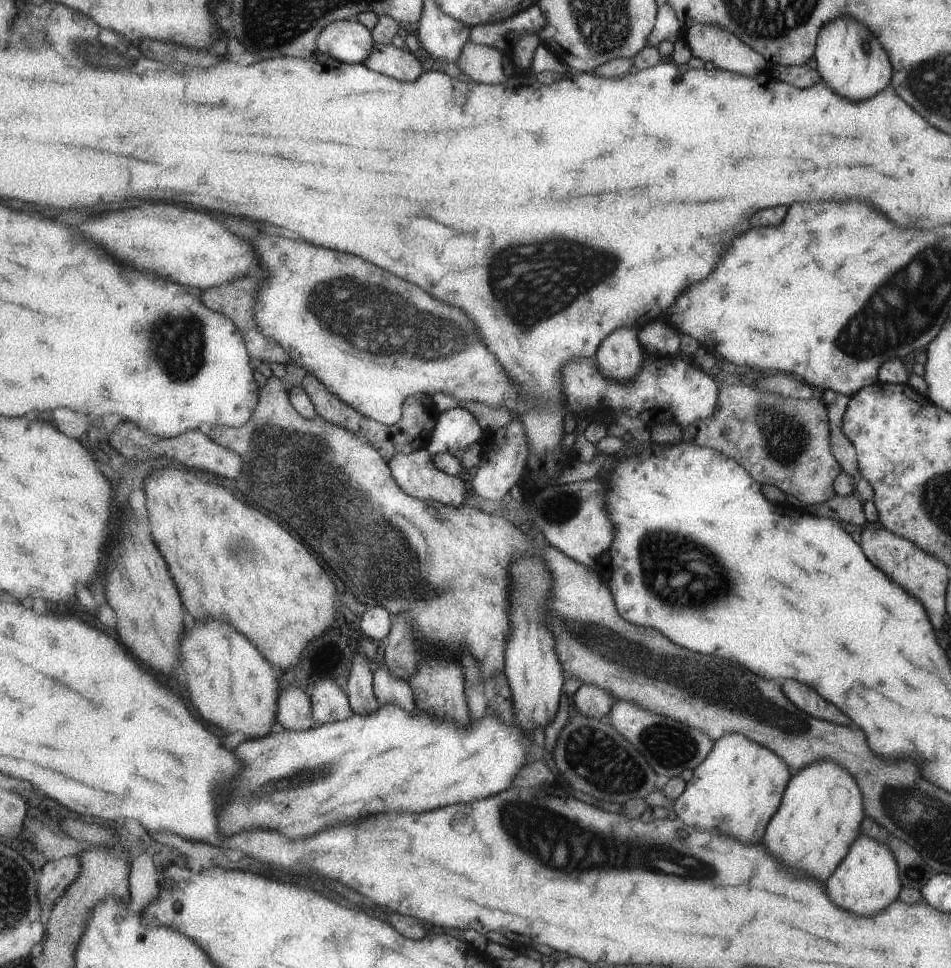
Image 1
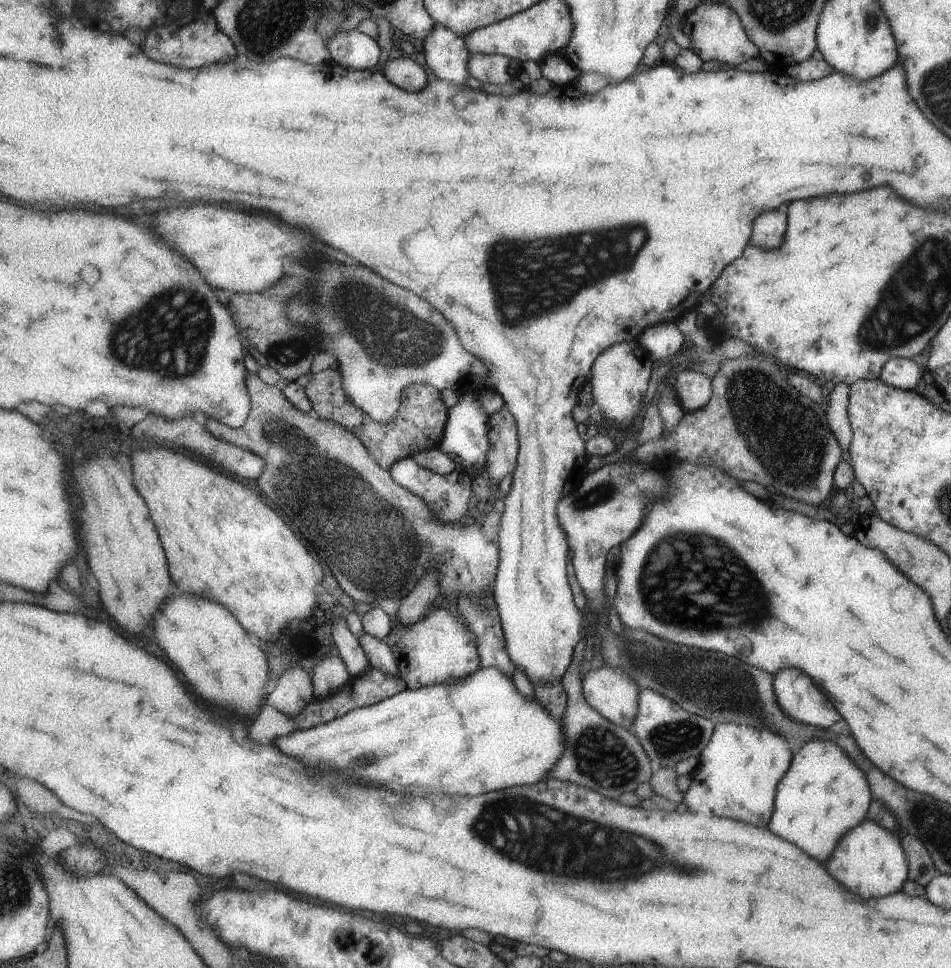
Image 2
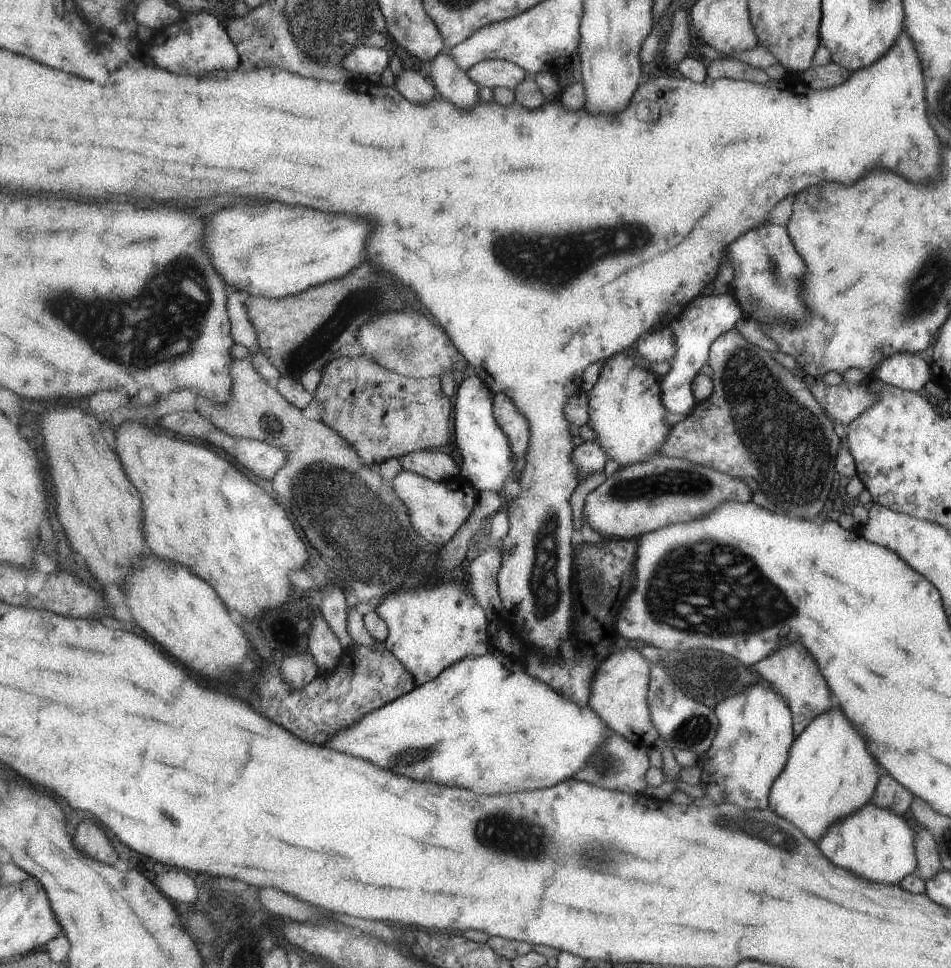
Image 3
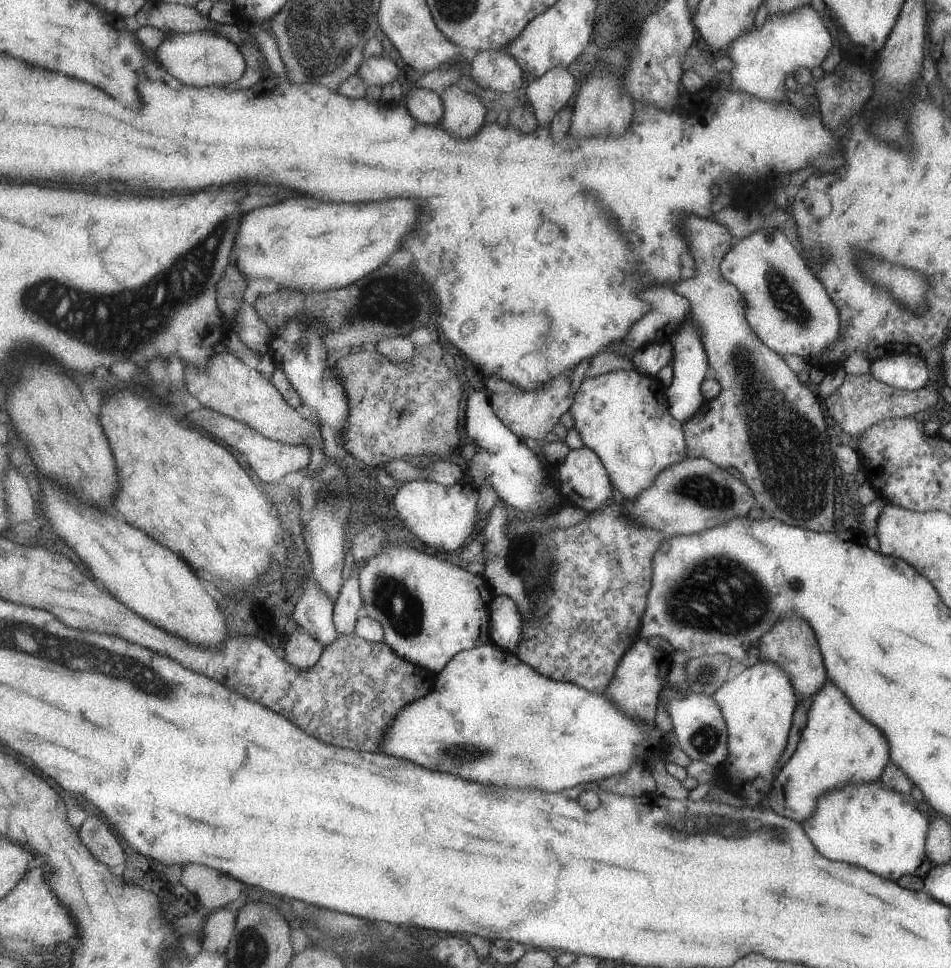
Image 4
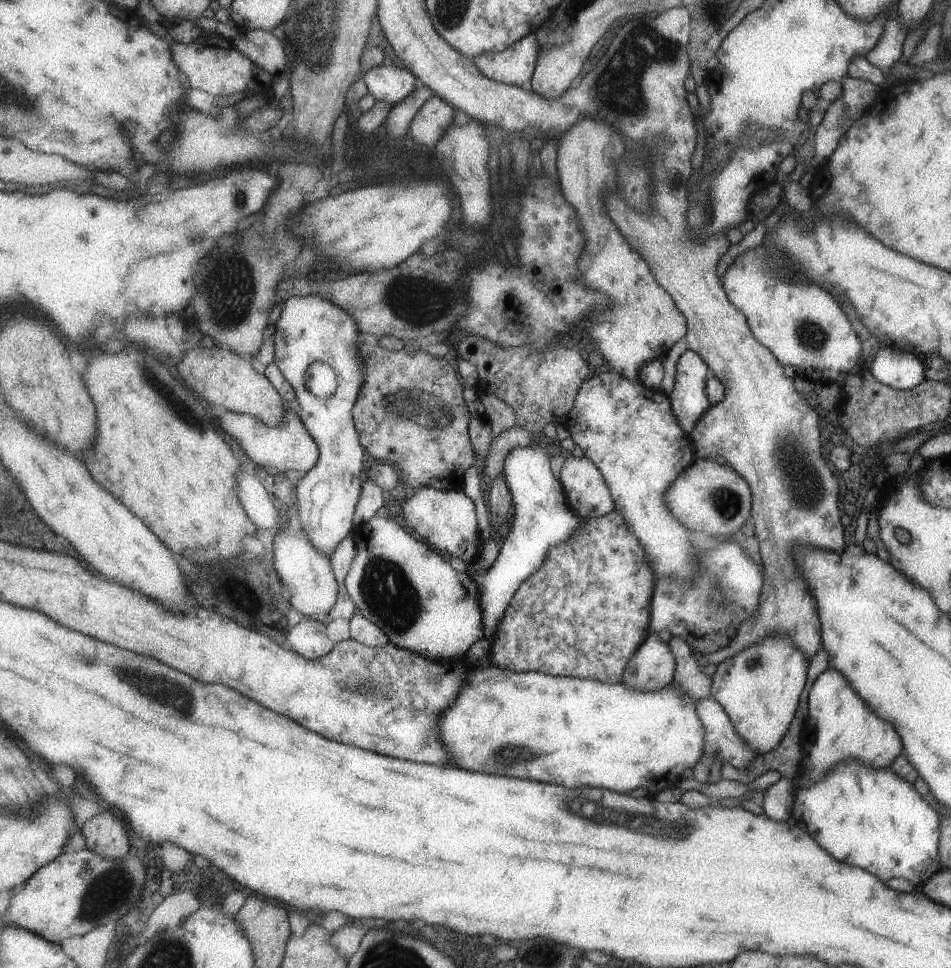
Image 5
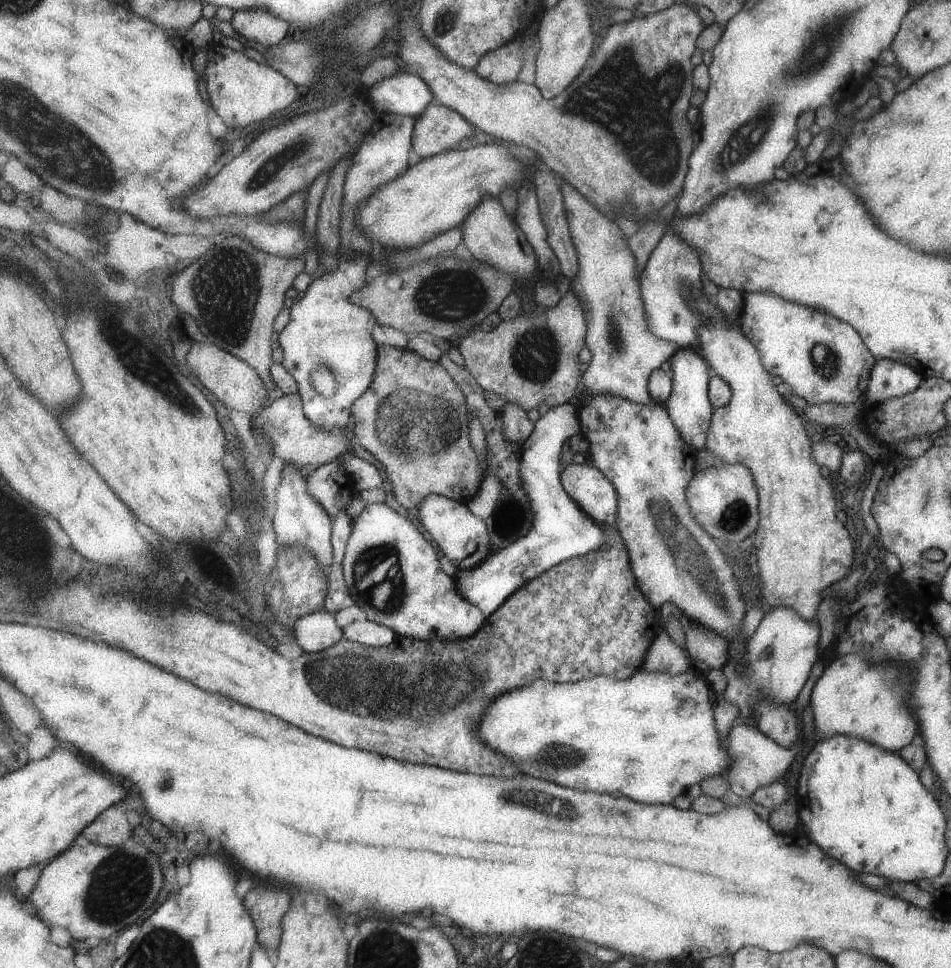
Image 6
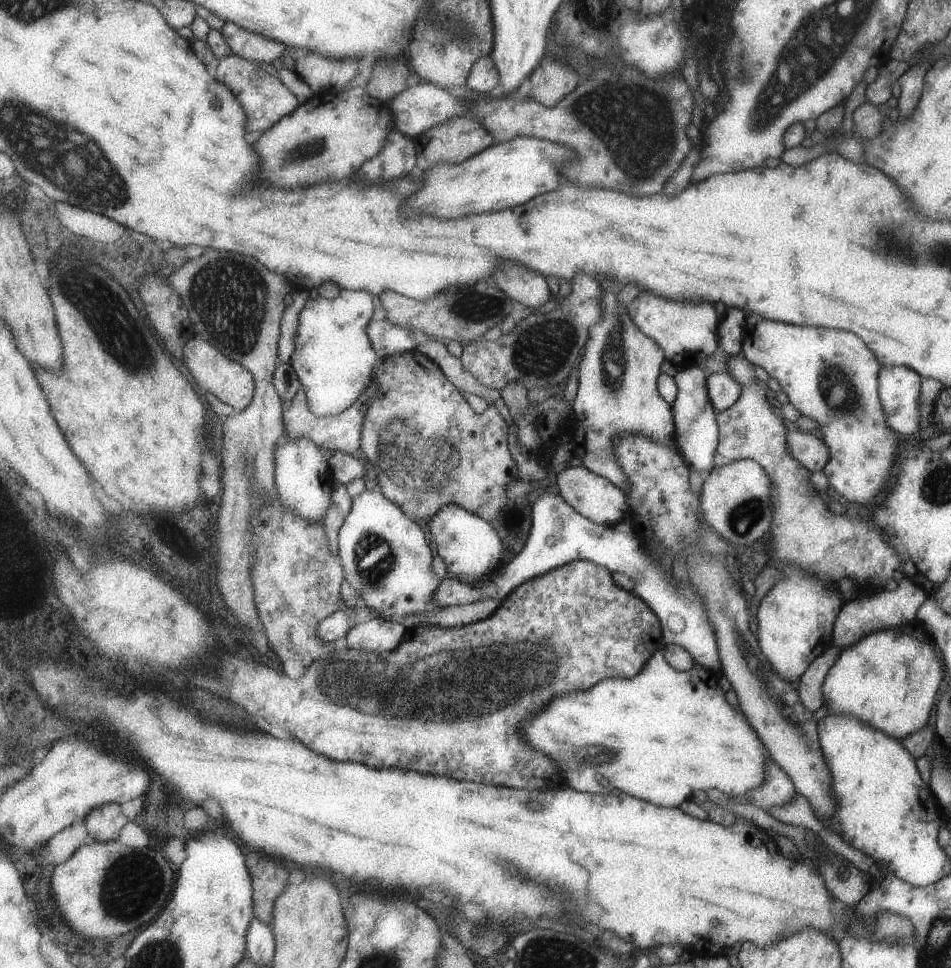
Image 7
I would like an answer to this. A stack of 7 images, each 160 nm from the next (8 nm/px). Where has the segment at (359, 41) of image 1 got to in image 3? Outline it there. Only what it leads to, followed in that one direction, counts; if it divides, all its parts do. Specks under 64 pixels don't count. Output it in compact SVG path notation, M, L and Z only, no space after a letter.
M361 44L344 58L342 64L347 70L364 79L369 74L381 74L389 61L389 54L384 49Z

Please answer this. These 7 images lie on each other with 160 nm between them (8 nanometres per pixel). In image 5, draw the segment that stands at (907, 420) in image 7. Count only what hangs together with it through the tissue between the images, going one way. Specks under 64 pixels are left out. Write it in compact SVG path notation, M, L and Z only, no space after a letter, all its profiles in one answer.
M880 346L867 370L877 382L900 391L908 391L923 380L923 367L913 354Z

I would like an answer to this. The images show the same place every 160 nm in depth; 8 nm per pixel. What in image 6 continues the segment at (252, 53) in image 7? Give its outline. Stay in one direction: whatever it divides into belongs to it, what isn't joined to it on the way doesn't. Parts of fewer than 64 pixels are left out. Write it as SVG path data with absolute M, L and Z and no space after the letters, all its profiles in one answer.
M245 8L234 14L232 27L241 38L273 48L285 41L289 34L287 20L257 8Z

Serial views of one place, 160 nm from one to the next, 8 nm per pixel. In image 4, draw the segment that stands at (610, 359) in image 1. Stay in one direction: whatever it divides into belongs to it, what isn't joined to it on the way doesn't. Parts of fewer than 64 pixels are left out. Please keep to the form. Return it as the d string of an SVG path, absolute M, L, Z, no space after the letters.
M619 369L583 378L568 408L583 446L596 453L625 501L649 487L659 471L686 458L683 429L669 414L666 397L660 381L635 369Z

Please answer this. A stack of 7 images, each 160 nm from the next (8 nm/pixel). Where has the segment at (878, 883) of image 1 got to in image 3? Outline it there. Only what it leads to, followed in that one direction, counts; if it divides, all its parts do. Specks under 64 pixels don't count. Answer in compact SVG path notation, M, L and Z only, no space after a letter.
M869 802L859 811L830 825L817 846L825 852L825 856L829 856L829 860L833 860L833 864L861 878L883 884L899 884L901 879L914 872L917 864L913 835L915 832L901 816Z

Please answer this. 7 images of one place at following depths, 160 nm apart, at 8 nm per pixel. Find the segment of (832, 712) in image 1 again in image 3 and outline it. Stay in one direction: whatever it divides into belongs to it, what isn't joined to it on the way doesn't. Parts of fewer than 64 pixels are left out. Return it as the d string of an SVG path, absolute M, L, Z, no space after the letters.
M791 644L789 648L777 648L771 655L761 659L759 663L750 665L749 668L757 672L761 680L780 695L793 712L793 732L796 735L800 735L817 715L829 710L829 690L825 686L825 680L821 678L815 660L801 646Z

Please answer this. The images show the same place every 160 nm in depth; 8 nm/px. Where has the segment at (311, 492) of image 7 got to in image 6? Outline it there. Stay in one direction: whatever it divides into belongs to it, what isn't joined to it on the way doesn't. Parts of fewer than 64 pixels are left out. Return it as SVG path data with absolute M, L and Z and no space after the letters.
M285 464L281 482L275 492L276 512L273 529L278 544L283 547L300 545L316 556L324 574L328 576L334 563L334 546L332 545L332 520L323 505L317 503L307 492L308 470L298 466Z

